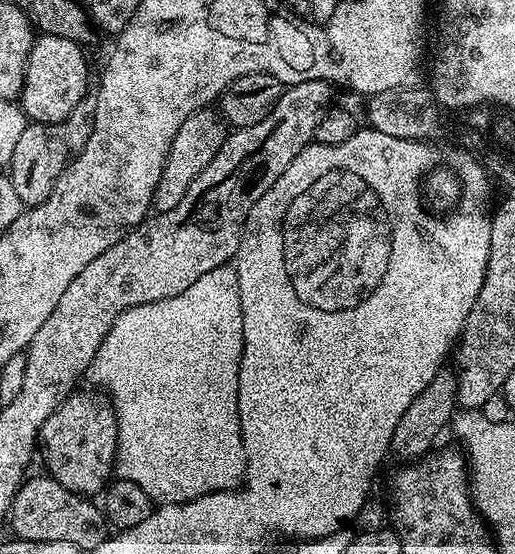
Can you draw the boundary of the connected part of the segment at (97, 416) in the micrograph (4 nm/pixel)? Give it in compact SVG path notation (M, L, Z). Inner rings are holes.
M104 395L67 397L43 422L40 451L45 451L48 475L67 490L93 498L110 483L117 463L117 413Z

